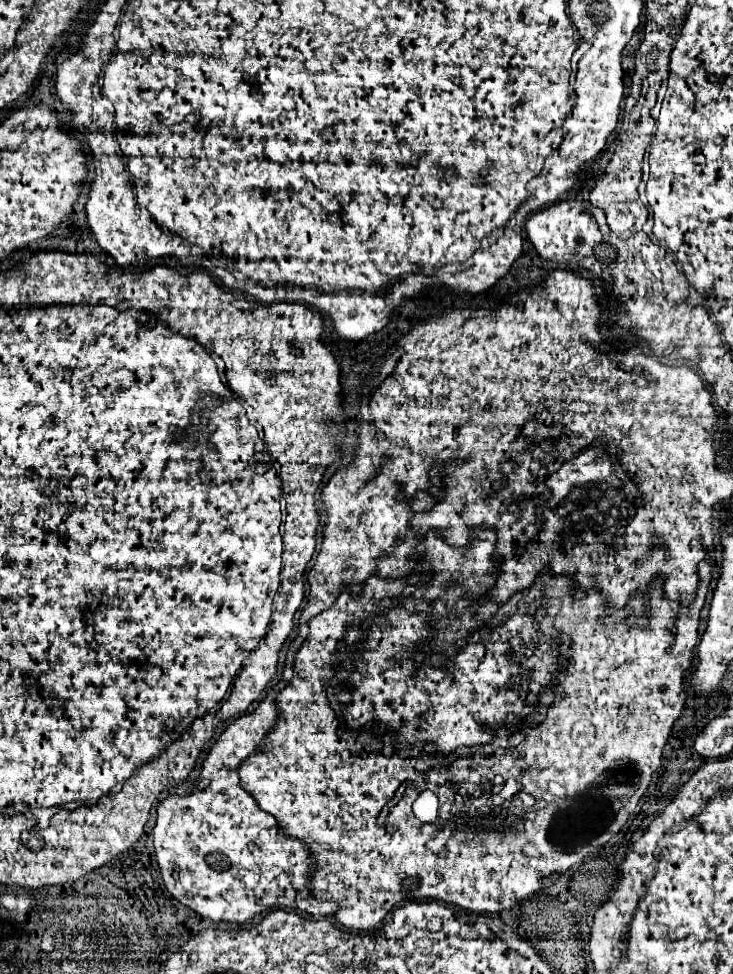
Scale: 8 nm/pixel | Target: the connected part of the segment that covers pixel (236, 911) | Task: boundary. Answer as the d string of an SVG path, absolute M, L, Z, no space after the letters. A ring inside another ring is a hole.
M263 701L253 713L241 715L235 719L217 739L209 751L199 781L195 781L193 791L185 795L169 793L165 801L157 807L157 825L153 827L155 857L161 869L163 883L167 891L185 907L211 921L231 921L231 923L249 923L257 915L265 915L273 909L293 909L321 919L337 911L335 903L321 903L309 895L307 879L311 879L311 861L305 849L305 843L289 839L277 829L273 815L259 809L255 799L239 787L237 769L243 759L257 751L261 739L275 725L277 707L271 707L271 701Z

